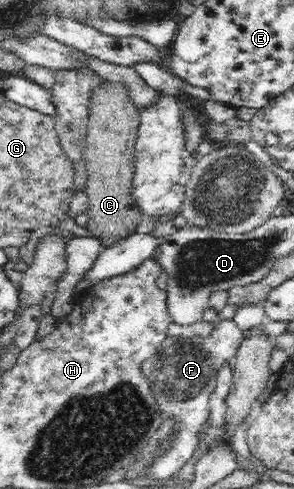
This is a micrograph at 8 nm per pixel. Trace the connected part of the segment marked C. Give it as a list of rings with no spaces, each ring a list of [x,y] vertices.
[[[103,75],[88,94],[89,119],[87,120],[87,136],[83,144],[84,168],[87,170],[85,189],[89,198],[89,207],[86,211],[89,216],[87,229],[92,235],[101,238],[105,246],[112,246],[118,240],[137,232],[137,226],[142,222],[141,214],[135,208],[130,198],[130,182],[134,174],[134,149],[137,142],[141,123],[141,111],[136,108],[128,83],[124,78],[109,78]]]

